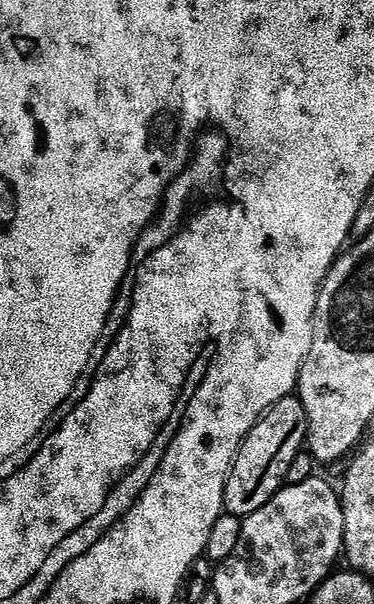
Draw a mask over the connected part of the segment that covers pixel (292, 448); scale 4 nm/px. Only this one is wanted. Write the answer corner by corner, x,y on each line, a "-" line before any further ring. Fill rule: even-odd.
284,397
268,409
249,432
233,461
233,470
225,484
225,513
244,519
268,503
286,484
285,476
306,448
308,431
307,411
303,411
300,397

